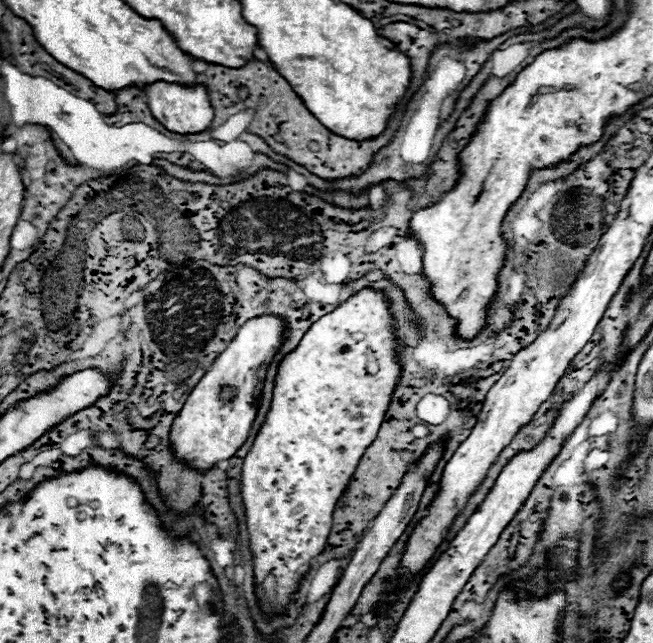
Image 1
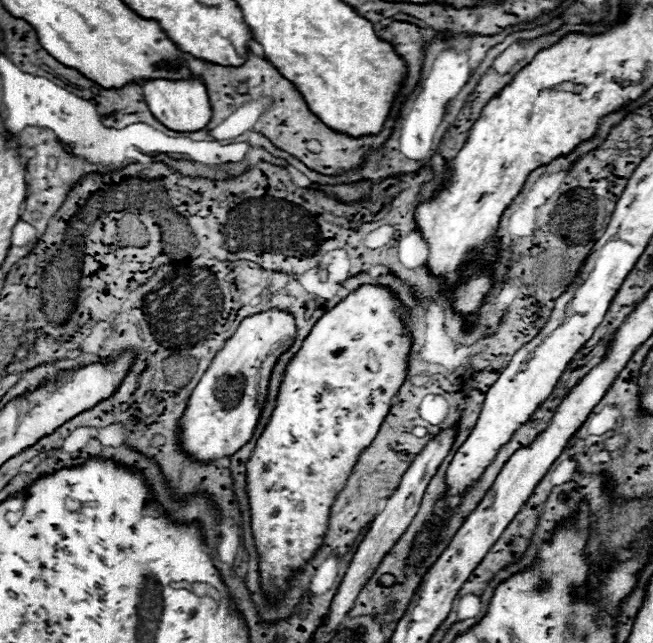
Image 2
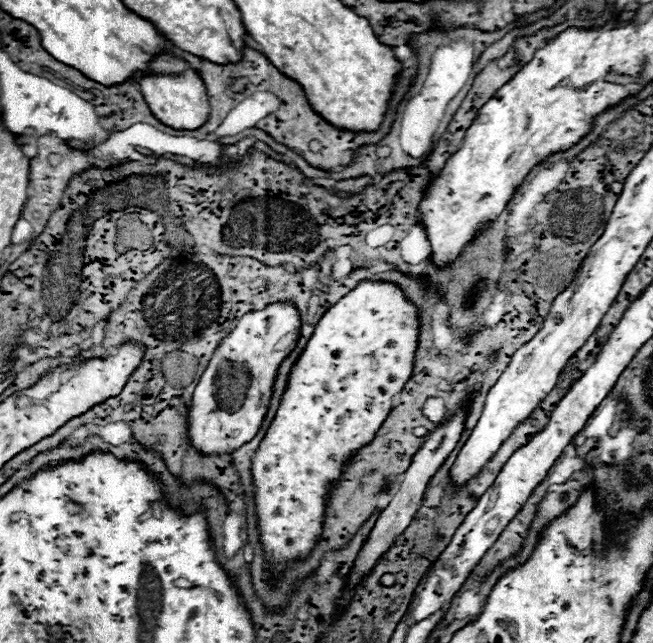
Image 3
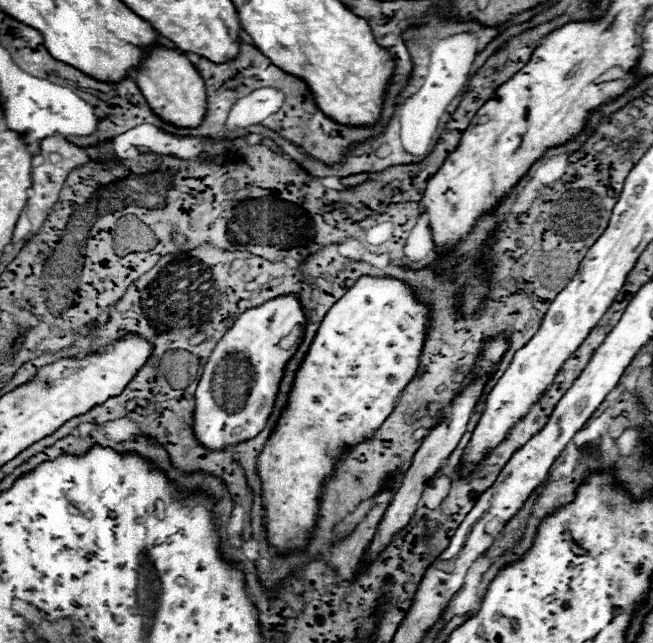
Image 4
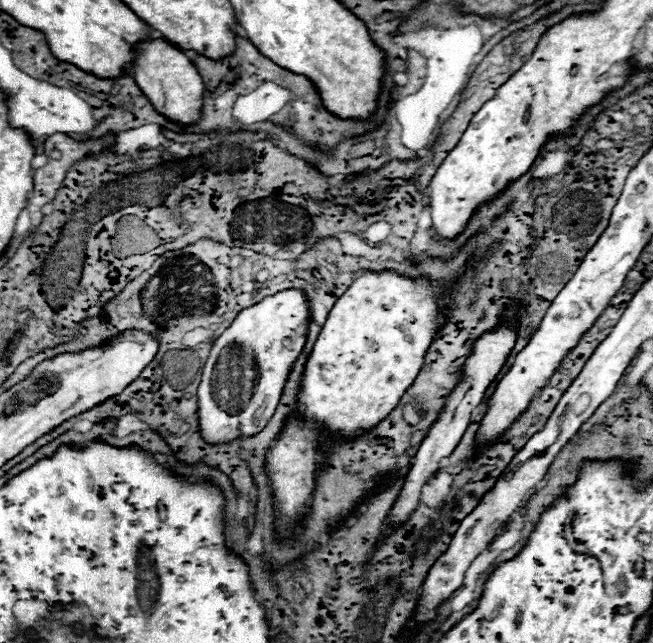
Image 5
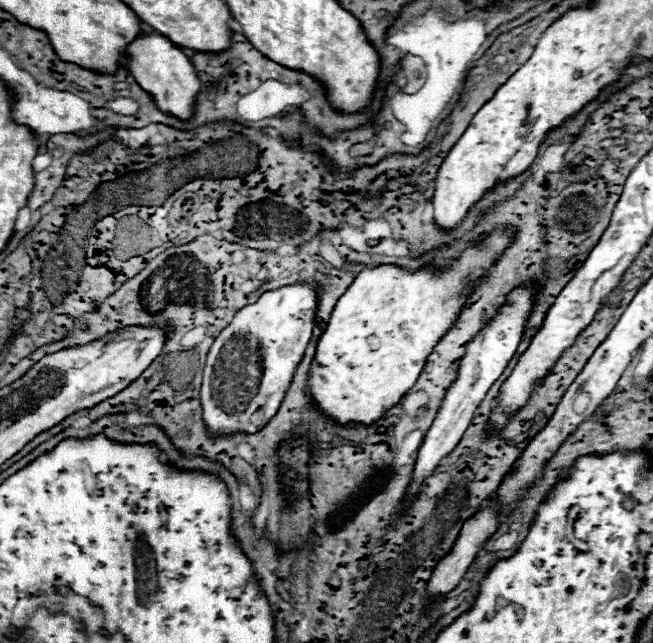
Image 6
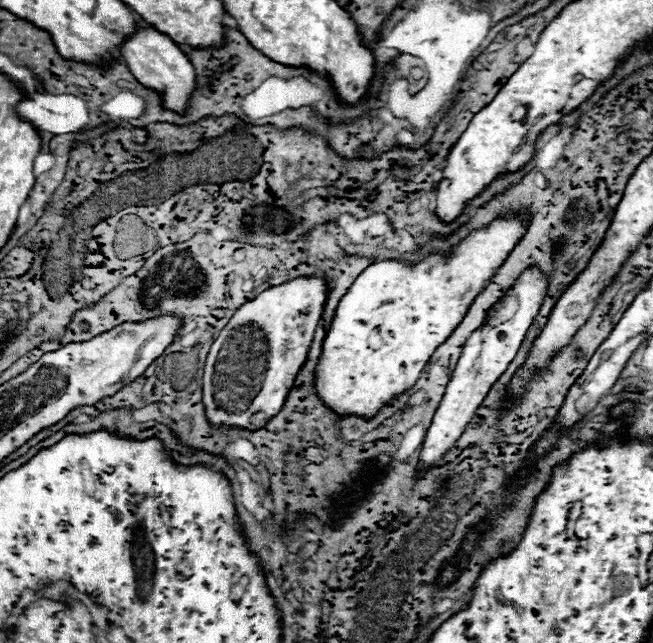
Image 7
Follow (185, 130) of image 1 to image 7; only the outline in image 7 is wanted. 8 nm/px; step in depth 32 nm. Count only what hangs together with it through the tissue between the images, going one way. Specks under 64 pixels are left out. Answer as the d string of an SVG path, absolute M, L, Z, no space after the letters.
M140 26L138 32L122 46L120 50L124 64L128 70L132 70L132 76L144 86L160 94L162 108L172 110L176 114L186 114L186 106L190 96L196 90L196 72L188 56L174 44L166 34L160 34L158 30L152 30L152 26Z

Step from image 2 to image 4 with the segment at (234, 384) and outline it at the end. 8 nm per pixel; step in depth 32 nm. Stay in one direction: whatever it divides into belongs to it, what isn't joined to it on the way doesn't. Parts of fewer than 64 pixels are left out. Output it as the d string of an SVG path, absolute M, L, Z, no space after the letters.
M294 296L246 310L220 338L194 392L194 438L206 450L228 450L254 438L272 412L284 364L302 342L304 312Z

